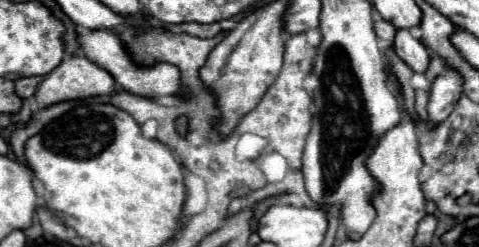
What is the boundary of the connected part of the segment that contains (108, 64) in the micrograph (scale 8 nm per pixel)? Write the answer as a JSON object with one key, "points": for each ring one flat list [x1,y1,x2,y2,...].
{"points":[[79,30,77,32,77,42,79,48,83,50,83,54,97,64,99,68,107,70,113,80,117,82,117,86,121,86,127,92,139,94,139,96,179,96,181,94,181,78,179,78,179,70,167,62,161,62,153,68,139,68,131,62,131,56,127,54,127,50,123,48,121,40,111,32,111,30]]}

